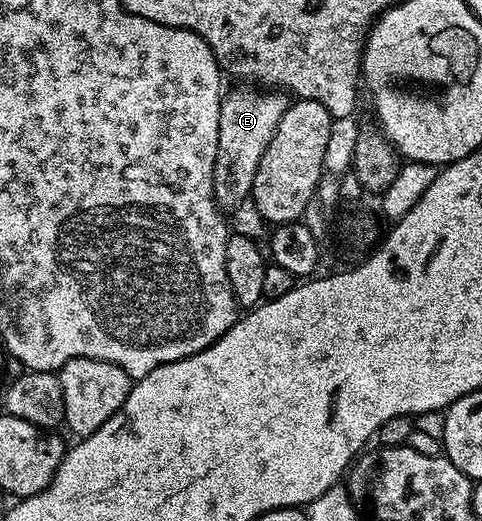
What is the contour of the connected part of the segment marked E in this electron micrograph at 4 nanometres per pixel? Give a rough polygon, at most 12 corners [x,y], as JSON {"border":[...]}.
{"border":[[248,85],[220,101],[214,197],[251,196],[290,102]]}

